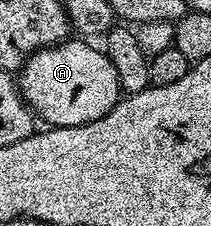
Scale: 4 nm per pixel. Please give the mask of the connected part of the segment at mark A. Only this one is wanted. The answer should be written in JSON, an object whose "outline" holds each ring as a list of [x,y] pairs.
{"outline":[[[72,36],[56,43],[55,46],[43,46],[40,50],[35,50],[20,67],[18,71],[20,94],[41,123],[44,121],[49,127],[77,126],[90,120],[102,120],[102,116],[106,116],[106,112],[110,112],[110,108],[114,108],[120,101],[122,91],[118,84],[118,72],[107,53],[96,46],[99,45]]]}

